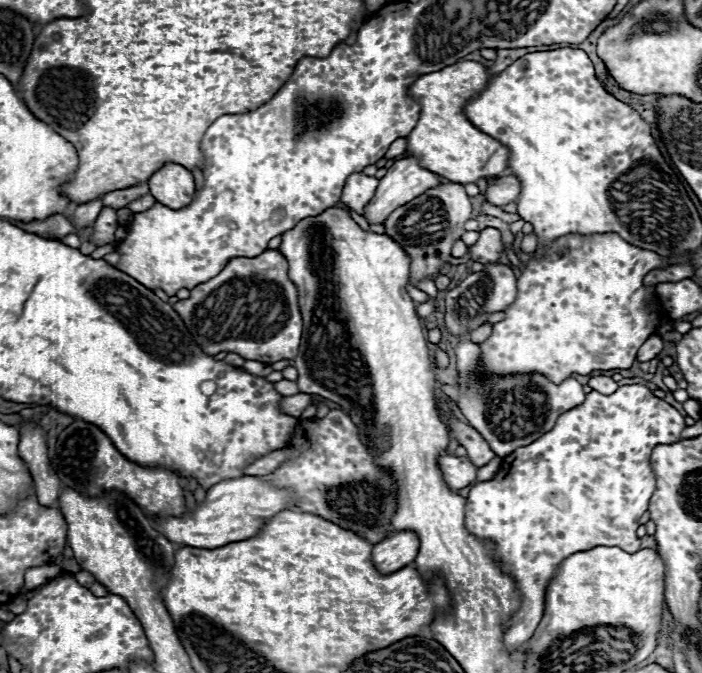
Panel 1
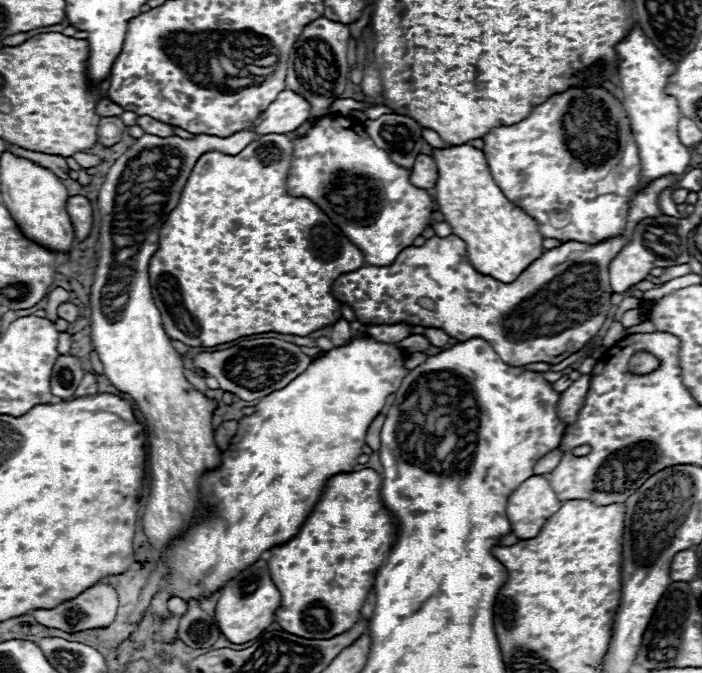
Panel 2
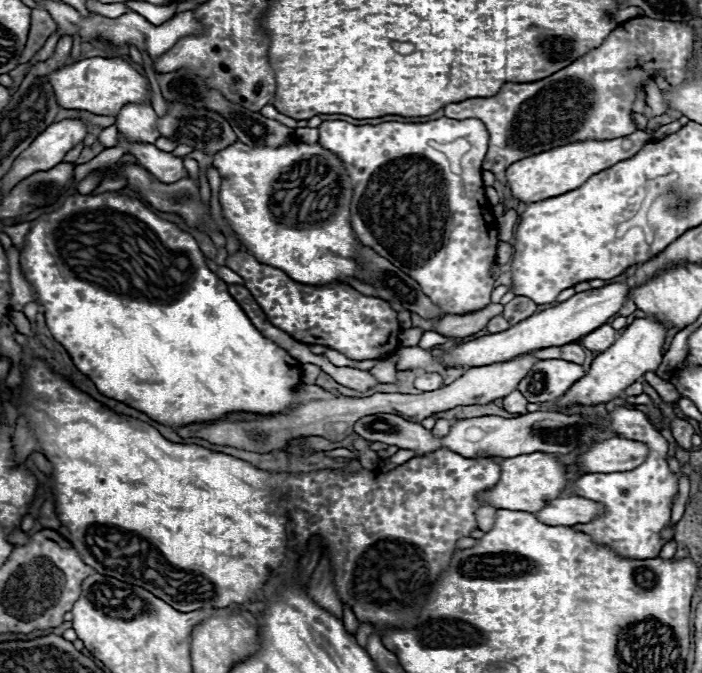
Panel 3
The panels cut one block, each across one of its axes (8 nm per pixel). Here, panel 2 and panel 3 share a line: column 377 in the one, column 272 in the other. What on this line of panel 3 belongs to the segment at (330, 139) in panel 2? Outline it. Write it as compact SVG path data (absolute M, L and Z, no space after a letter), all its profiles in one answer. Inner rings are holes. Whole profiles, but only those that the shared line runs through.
M290 140L282 146L248 146L242 142L230 144L214 154L214 168L222 176L220 204L230 228L238 234L246 250L260 262L286 272L302 284L326 286L332 282L348 284L348 278L358 278L358 240L350 226L352 182L346 166L330 150L300 140Z

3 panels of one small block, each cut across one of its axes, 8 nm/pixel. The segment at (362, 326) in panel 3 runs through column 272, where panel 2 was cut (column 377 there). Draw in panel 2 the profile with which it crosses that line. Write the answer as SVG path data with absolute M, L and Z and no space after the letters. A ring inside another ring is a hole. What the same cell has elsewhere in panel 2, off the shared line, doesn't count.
M450 234L446 238L434 236L426 240L424 246L404 248L392 266L362 266L354 272L340 276L332 284L332 294L338 302L348 304L356 318L362 324L414 324L426 328L440 328L450 338L460 342L470 338L486 340L494 352L512 366L524 366L534 362L558 364L570 354L578 352L588 344L592 336L602 328L608 310L612 308L612 288L608 282L608 266L610 260L622 250L626 244L624 236L616 236L610 240L602 240L598 244L584 242L566 242L560 248L552 248L544 252L536 262L532 262L514 282L504 284L490 276L482 276L476 272L466 256L464 240ZM420 298L430 298L434 302L434 310L426 310L418 304Z

